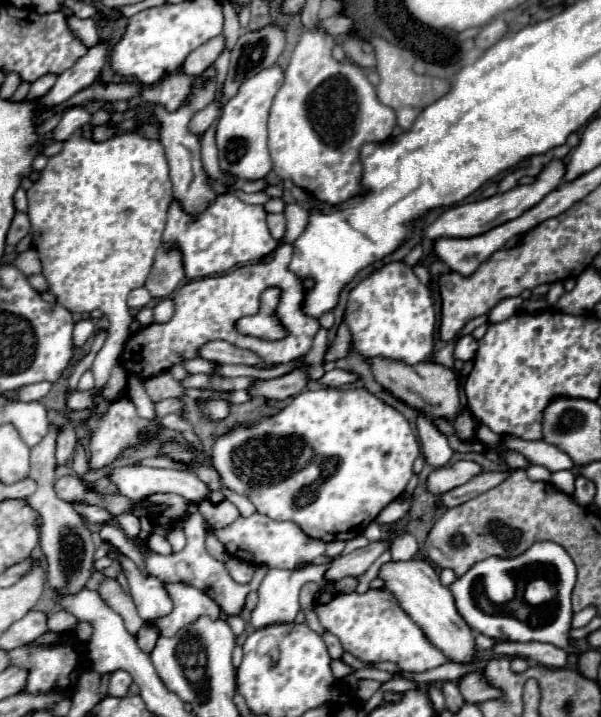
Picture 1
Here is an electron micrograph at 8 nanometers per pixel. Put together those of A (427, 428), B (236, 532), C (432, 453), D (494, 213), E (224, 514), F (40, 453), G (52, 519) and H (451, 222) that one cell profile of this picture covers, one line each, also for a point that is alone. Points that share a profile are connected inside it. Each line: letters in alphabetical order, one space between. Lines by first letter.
A C
B
D H
E
F G

